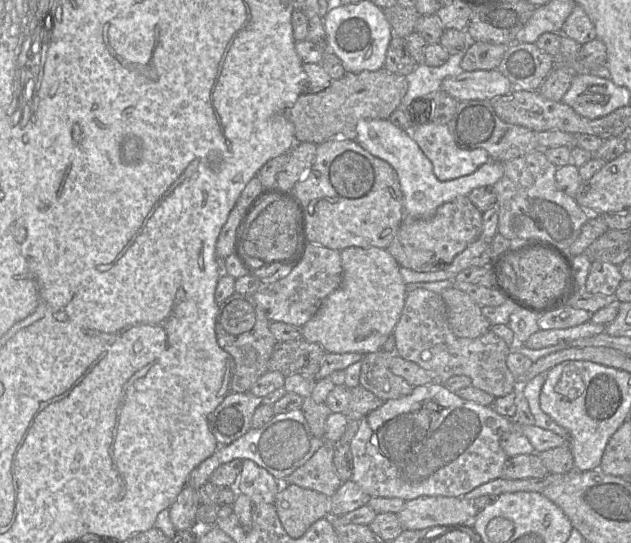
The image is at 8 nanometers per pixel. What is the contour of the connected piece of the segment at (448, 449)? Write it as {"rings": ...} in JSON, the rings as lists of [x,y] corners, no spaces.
{"rings":[[[444,384],[416,386],[409,395],[384,401],[379,408],[373,410],[360,420],[359,429],[350,443],[350,451],[353,456],[352,480],[372,497],[397,497],[403,499],[403,501],[413,500],[421,496],[463,497],[475,488],[493,479],[501,477],[508,456],[500,445],[500,439],[503,434],[512,432],[521,432],[524,434],[534,447],[536,453],[568,445],[566,439],[557,435],[553,431],[543,429],[536,425],[520,425],[512,418],[498,414],[491,406],[483,406],[471,400],[459,397],[456,393],[448,390]]]}

